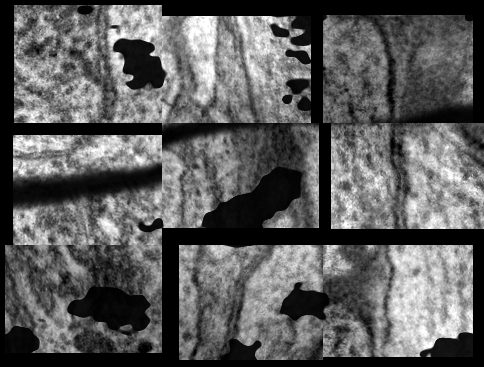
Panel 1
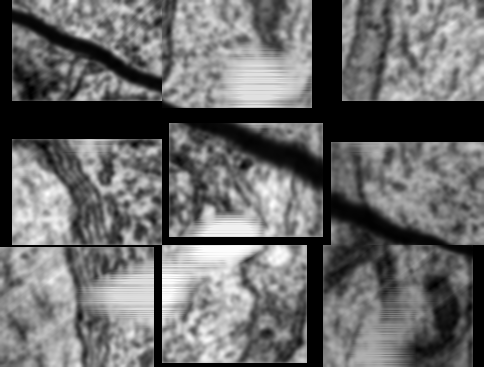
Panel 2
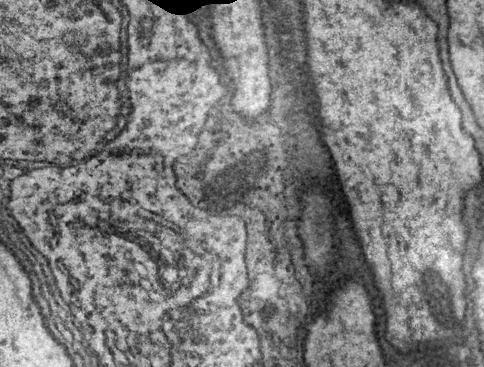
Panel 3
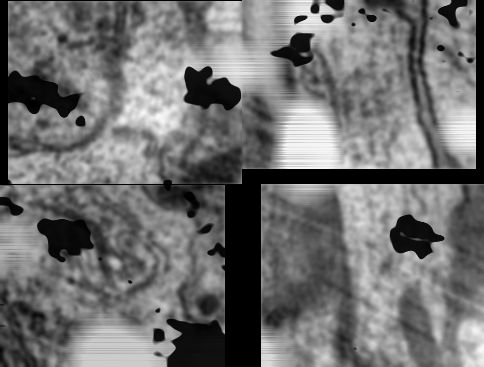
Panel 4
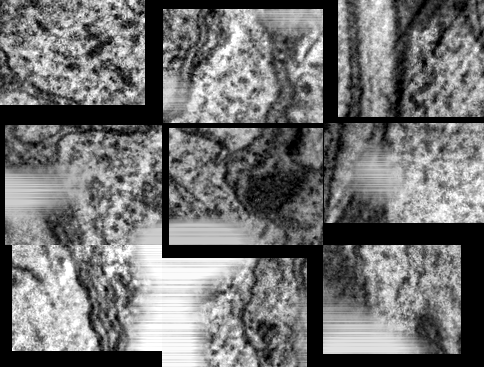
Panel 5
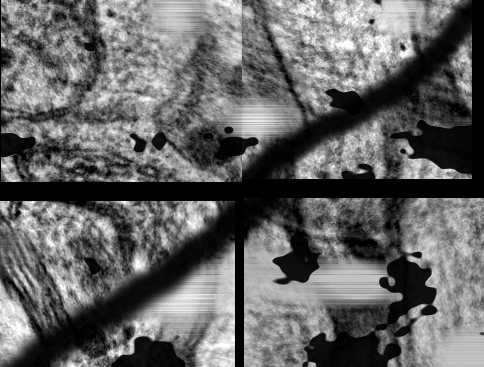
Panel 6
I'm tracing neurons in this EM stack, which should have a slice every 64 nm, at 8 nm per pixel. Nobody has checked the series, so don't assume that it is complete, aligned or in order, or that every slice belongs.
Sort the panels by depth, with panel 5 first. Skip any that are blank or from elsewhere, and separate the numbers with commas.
5, 4, 3, 2, 6, 1

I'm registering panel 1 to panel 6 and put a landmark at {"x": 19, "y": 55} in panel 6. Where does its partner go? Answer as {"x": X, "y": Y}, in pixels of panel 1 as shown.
{"x": 27, "y": 103}

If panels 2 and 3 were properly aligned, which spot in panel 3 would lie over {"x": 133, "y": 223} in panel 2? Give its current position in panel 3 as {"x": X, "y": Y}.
{"x": 89, "y": 283}

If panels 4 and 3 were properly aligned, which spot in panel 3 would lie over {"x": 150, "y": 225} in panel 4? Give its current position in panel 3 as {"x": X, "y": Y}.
{"x": 198, "y": 233}

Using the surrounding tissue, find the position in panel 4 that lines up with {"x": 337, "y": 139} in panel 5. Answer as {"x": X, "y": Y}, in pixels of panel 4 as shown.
{"x": 252, "y": 129}

